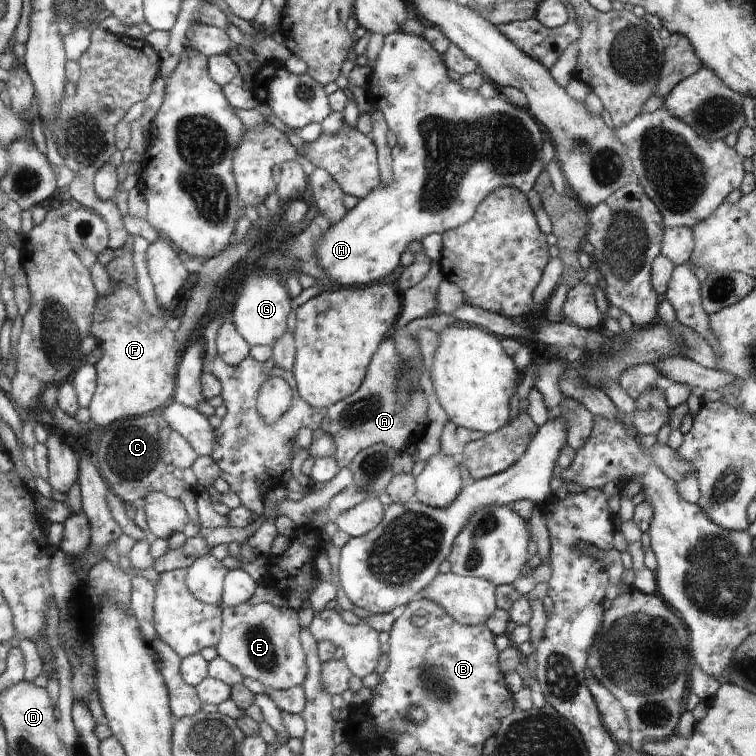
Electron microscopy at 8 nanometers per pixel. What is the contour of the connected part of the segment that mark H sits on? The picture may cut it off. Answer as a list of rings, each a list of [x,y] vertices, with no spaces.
[[[401,31],[385,35],[365,88],[370,106],[380,109],[390,132],[397,138],[397,146],[391,148],[392,184],[378,186],[366,198],[358,199],[356,206],[332,223],[315,246],[319,265],[340,287],[379,283],[398,268],[410,242],[420,241],[432,232],[446,233],[470,221],[479,205],[496,189],[512,186],[527,193],[534,188],[544,168],[538,122],[525,108],[508,104],[499,96],[482,98],[478,91],[452,82],[442,56],[424,37]]]

